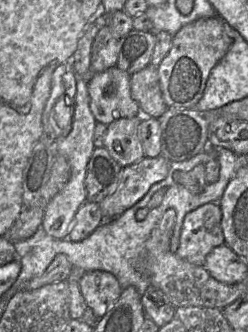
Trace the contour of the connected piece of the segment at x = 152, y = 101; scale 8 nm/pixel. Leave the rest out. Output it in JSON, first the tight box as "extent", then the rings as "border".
{"extent":[130,64,168,119],"border":[[[151,64],[131,75],[130,91],[142,117],[158,119],[168,109],[161,92],[157,67]]]}

